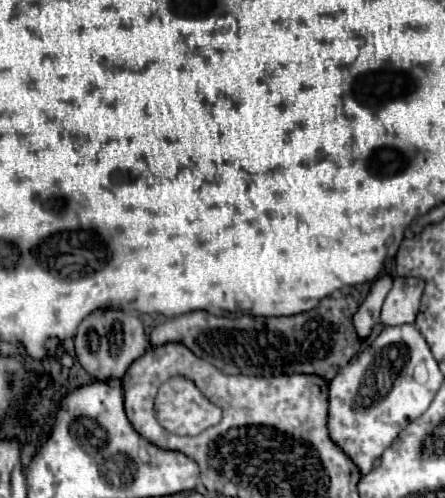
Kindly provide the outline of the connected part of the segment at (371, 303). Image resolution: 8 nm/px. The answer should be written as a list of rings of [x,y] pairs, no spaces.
[[[388,274],[380,276],[378,280],[374,280],[366,300],[358,306],[358,312],[354,314],[354,326],[356,326],[356,332],[360,338],[368,338],[372,334],[374,324],[380,318],[380,308],[382,308],[382,302],[384,302],[390,286],[392,286],[392,276],[388,276]]]

